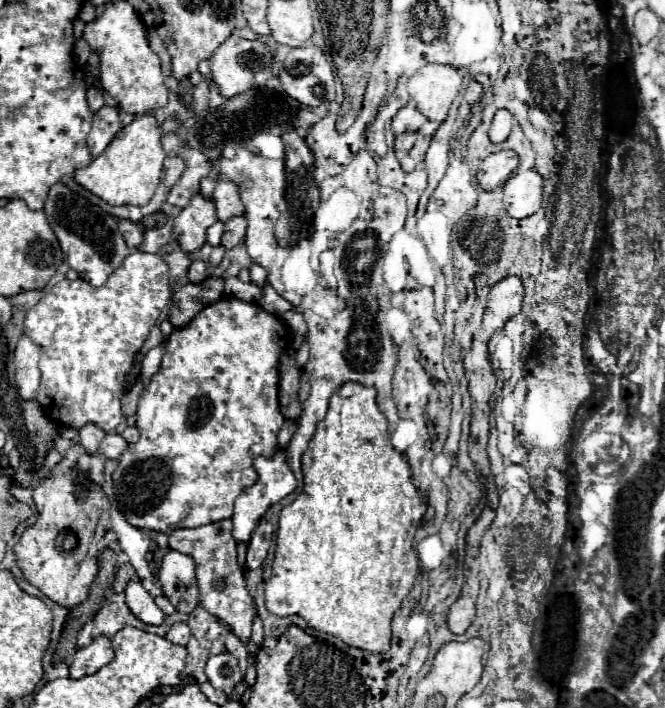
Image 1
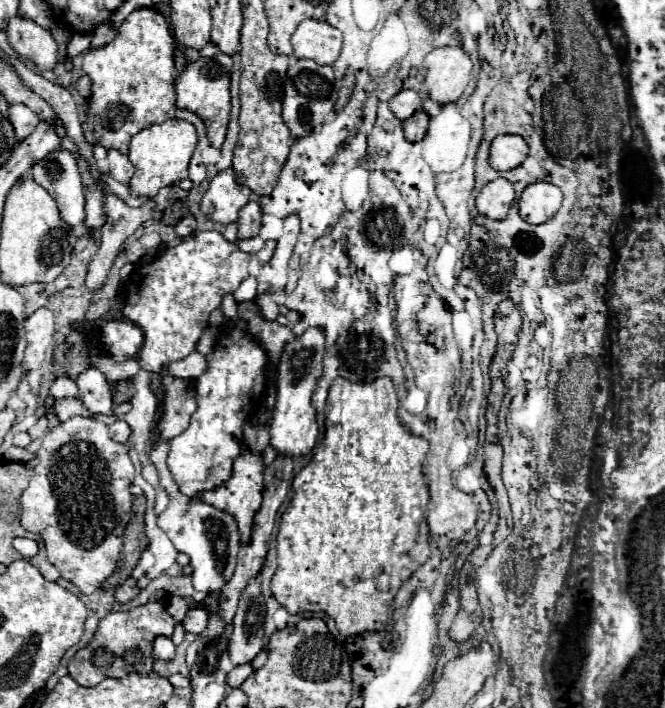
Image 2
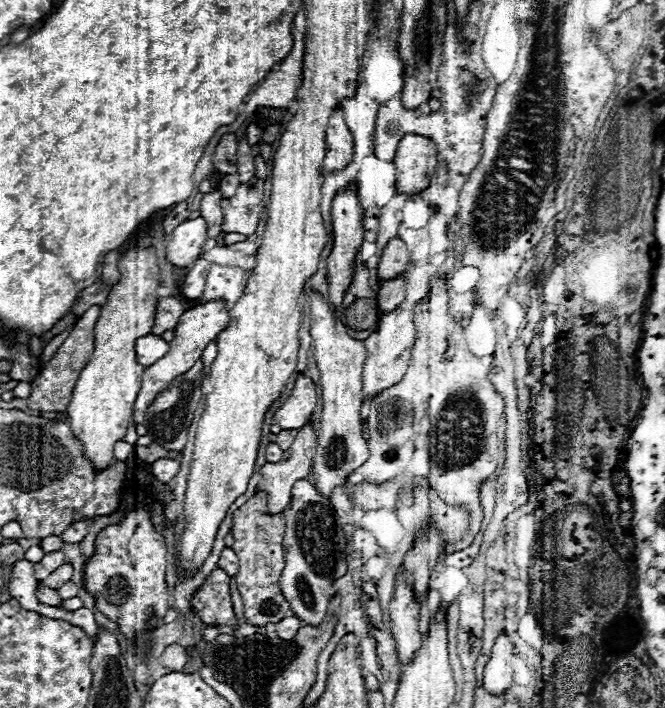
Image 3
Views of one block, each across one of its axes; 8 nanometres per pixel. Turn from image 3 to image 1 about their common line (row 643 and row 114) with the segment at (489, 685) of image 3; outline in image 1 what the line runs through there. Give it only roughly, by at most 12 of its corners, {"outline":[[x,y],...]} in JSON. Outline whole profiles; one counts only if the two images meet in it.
{"outline":[[498,110],[490,128],[490,142],[502,144],[514,128],[508,110]]}

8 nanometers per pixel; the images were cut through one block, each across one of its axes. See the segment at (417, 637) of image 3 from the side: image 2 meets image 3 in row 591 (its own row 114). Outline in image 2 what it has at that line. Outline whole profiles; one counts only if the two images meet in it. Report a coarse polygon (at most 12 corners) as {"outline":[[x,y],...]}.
{"outline":[[400,90],[390,100],[398,120],[410,118],[422,100],[414,90]]}

